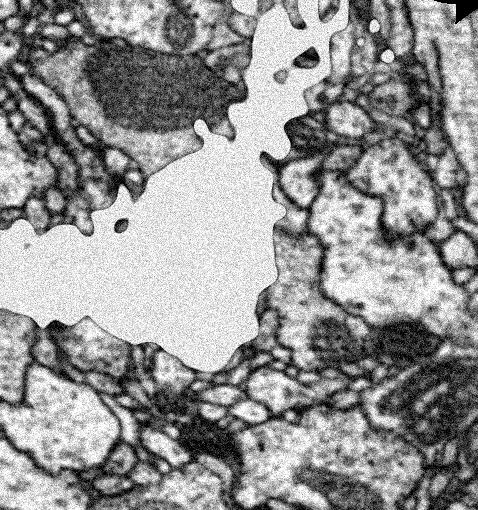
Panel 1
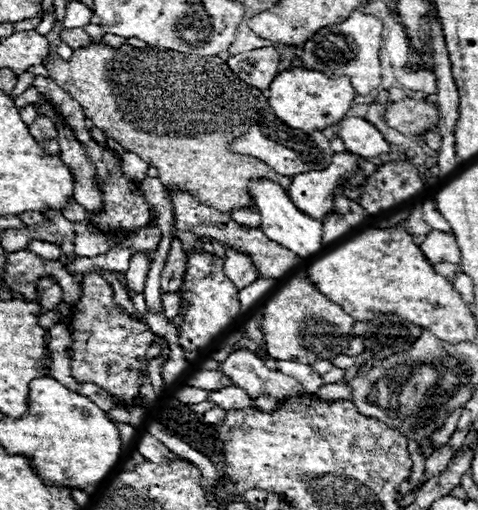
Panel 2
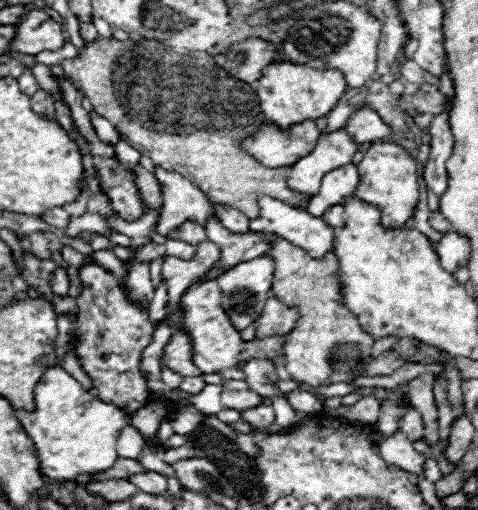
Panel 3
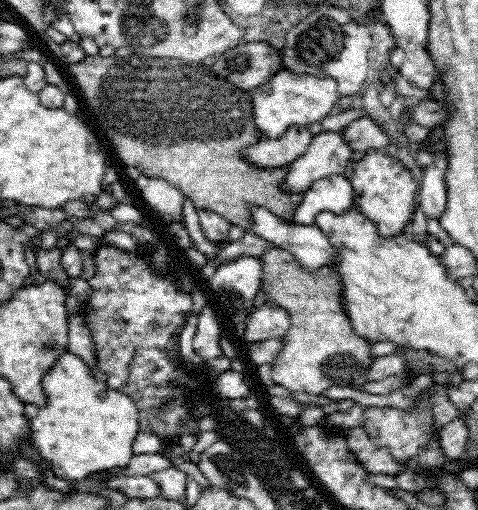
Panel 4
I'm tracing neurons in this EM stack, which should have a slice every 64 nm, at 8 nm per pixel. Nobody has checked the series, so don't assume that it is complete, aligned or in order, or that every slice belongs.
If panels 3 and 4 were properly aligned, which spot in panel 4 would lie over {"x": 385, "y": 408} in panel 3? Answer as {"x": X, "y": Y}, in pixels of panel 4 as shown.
{"x": 372, "y": 415}

